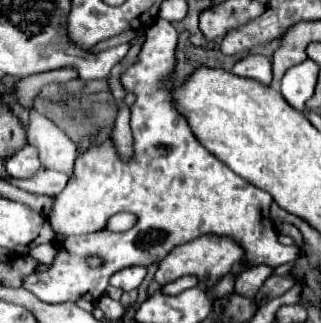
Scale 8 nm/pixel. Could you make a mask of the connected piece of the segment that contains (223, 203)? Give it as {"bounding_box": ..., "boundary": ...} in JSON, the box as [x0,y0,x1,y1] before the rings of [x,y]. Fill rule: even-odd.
{"bounding_box":[27,17,299,303],"boundary":[[[160,17],[155,19],[155,23],[145,29],[146,41],[139,53],[139,61],[121,77],[127,83],[129,91],[137,93],[135,103],[131,105],[131,129],[133,129],[133,139],[135,139],[135,155],[129,163],[121,161],[109,139],[85,155],[77,157],[75,169],[77,177],[85,177],[85,185],[101,185],[101,201],[117,201],[119,211],[131,211],[139,217],[137,225],[125,233],[111,233],[108,229],[103,229],[107,233],[99,231],[93,235],[81,235],[81,237],[67,237],[65,247],[59,247],[59,253],[53,261],[53,265],[43,271],[43,273],[33,273],[27,277],[27,289],[41,299],[43,303],[65,303],[65,301],[77,301],[77,299],[87,299],[87,301],[97,301],[105,289],[107,281],[113,273],[131,267],[131,265],[141,265],[149,267],[151,263],[159,263],[173,247],[189,243],[201,235],[219,235],[219,237],[231,237],[233,241],[243,247],[243,263],[245,269],[255,267],[255,265],[269,265],[269,267],[279,267],[283,263],[291,263],[299,257],[297,247],[285,247],[277,241],[275,227],[271,225],[269,219],[269,205],[271,205],[271,195],[261,193],[255,185],[233,173],[221,159],[217,159],[213,153],[209,153],[199,139],[193,135],[191,127],[185,125],[185,117],[175,111],[173,107],[173,85],[167,83],[169,75],[175,69],[175,51],[177,51],[177,41],[179,41],[179,31]],[[97,255],[103,259],[101,267],[89,267],[85,263],[87,257]]]}

